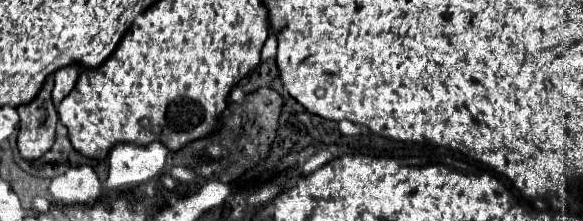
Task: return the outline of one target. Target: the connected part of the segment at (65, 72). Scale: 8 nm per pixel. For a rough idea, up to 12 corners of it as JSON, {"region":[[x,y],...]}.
{"region":[[67,65],[55,73],[53,101],[59,103],[75,87],[77,65]]}

